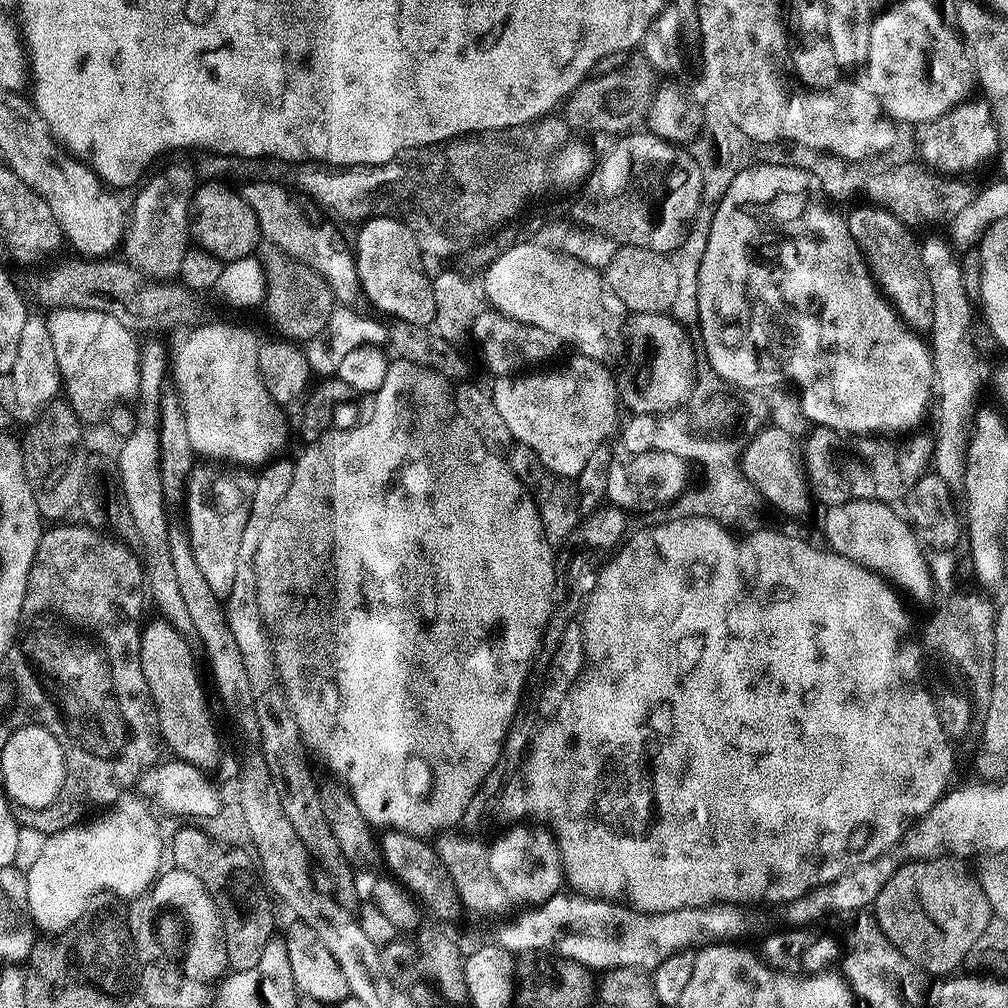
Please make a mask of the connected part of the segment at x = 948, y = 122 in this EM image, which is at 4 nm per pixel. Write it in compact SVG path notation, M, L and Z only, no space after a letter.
M969 98L963 104L956 105L955 108L944 112L937 120L930 120L923 125L920 136L920 156L919 159L923 161L927 167L931 168L933 172L947 174L949 177L956 178L961 174L968 174L964 172L972 172L984 159L988 156L988 151L993 151L995 129L992 122L992 110L987 99L976 100L977 98Z

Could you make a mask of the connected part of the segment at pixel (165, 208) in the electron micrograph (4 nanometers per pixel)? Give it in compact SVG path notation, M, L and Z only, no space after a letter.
M172 164L150 180L139 189L136 205L130 208L122 252L128 255L127 263L141 276L152 282L168 282L179 277L182 254L190 247L190 213L198 176L193 165L191 168L188 164Z

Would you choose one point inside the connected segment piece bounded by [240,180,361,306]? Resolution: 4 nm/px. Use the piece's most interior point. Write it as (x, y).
(287, 219)

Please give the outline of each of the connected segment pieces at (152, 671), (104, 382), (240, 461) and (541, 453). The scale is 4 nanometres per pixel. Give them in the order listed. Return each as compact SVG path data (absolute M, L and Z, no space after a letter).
M163 618L155 619L143 625L140 634L140 661L156 707L163 747L167 751L169 748L172 751L169 753L175 759L185 760L190 766L199 768L205 774L211 773L211 768L216 768L220 764L220 736L216 733L216 724L212 721L212 712L208 709L208 700L204 697L204 690L196 682L196 674L192 670L192 648L184 641L187 640L185 633L180 632Z
M58 308L47 317L48 329L58 358L60 375L66 381L66 396L71 404L84 404L84 380L88 380L88 388L92 388L92 400L96 404L104 404L104 400L132 402L140 391L140 344L135 340L133 329L118 322L105 312L89 308Z
M209 322L201 323L199 326L193 327L192 332L184 341L180 344L180 350L174 354L174 365L172 368L172 376L176 378L175 391L178 393L178 399L182 409L182 414L186 418L186 434L188 435L189 449L197 457L205 456L205 461L216 462L212 460L225 460L225 465L239 466L244 470L256 470L261 466L269 463L273 458L279 457L280 452L284 448L284 443L288 440L288 420L284 417L285 409L281 405L272 401L272 395L266 390L266 386L262 382L260 377L260 371L258 370L258 350L260 349L261 341L256 340L256 336L248 328L239 328L236 324L208 324Z
M579 354L573 357L565 368L498 376L490 384L494 406L498 406L502 422L510 428L513 441L534 450L545 468L557 478L576 478L590 454L605 443L612 423L613 428L617 423L617 381L612 381L601 361Z

